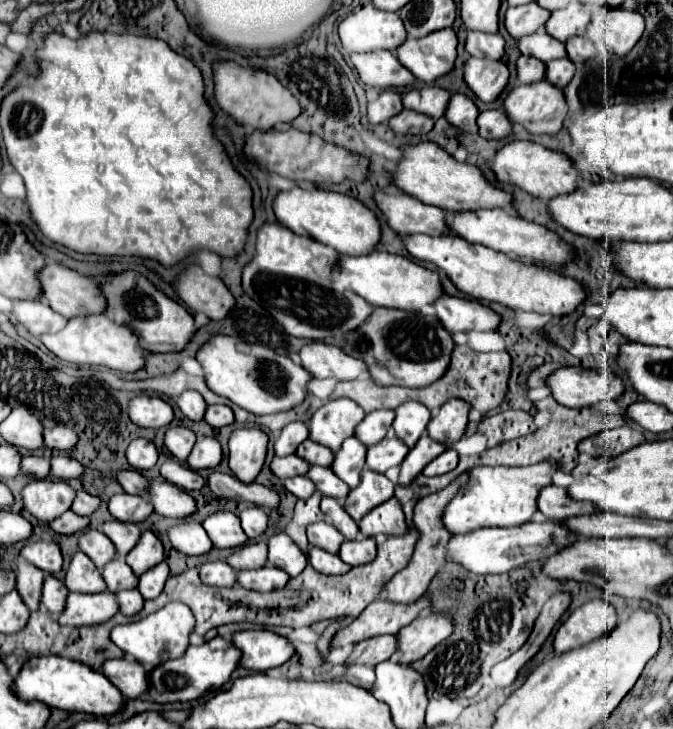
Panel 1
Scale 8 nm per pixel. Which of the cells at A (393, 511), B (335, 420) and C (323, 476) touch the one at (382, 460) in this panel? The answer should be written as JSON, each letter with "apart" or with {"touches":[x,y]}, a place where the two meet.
{"A":"apart","B":"apart","C":"apart"}

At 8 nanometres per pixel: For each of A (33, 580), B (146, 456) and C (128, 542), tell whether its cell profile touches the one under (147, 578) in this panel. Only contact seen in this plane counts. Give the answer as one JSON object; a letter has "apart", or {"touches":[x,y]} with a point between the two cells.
{"A":"apart","B":"apart","C":"apart"}

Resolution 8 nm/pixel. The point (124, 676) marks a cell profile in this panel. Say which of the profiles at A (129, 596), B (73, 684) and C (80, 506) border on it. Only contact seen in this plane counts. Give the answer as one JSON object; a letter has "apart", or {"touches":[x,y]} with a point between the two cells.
{"A":"apart","B":{"touches":[113,684]},"C":"apart"}

